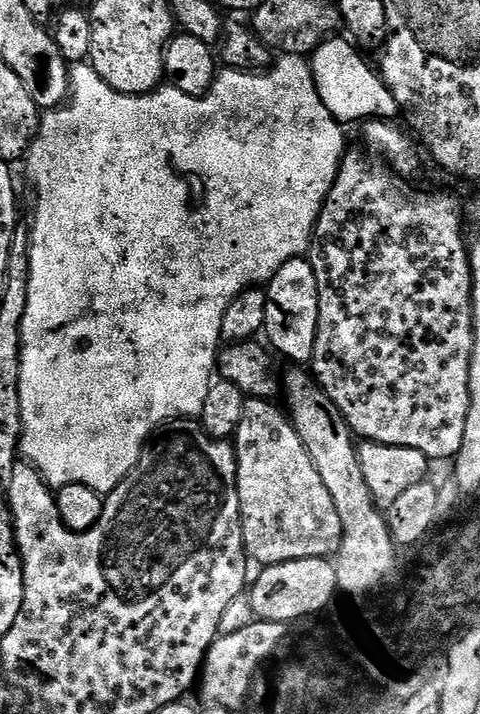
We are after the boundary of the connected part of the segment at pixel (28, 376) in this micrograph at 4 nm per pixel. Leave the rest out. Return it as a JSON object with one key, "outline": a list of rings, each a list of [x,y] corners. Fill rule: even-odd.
{"outline":[[[281,55],[273,63],[272,67],[263,72],[239,72],[233,68],[224,68],[217,71],[216,80],[212,88],[205,96],[187,96],[182,90],[171,86],[161,86],[155,92],[148,92],[145,96],[131,96],[114,90],[96,73],[91,63],[71,65],[70,68],[70,95],[66,103],[59,107],[45,111],[40,118],[40,133],[29,148],[26,157],[28,163],[28,176],[36,187],[36,213],[32,216],[32,228],[30,227],[31,244],[28,249],[30,258],[30,290],[28,291],[28,305],[26,306],[26,318],[22,322],[22,370],[20,371],[20,401],[22,402],[22,418],[24,419],[24,434],[20,438],[19,455],[27,463],[33,465],[40,477],[48,483],[48,487],[59,490],[68,484],[85,484],[94,491],[107,494],[116,489],[134,470],[143,454],[146,445],[153,439],[154,433],[161,426],[185,418],[199,417],[202,406],[206,402],[206,394],[214,382],[214,373],[217,371],[216,358],[222,347],[220,331],[222,330],[222,318],[226,318],[226,306],[238,298],[238,294],[247,292],[253,286],[267,285],[268,281],[286,266],[286,262],[303,257],[312,247],[312,231],[320,217],[322,206],[326,202],[326,194],[330,194],[330,186],[334,186],[334,178],[340,169],[340,163],[344,161],[346,145],[344,145],[345,125],[326,110],[322,98],[318,94],[318,86],[312,73],[312,65],[303,56]]]}

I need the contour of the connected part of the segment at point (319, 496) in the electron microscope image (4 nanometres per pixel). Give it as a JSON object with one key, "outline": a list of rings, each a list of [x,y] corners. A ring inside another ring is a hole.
{"outline":[[[248,398],[245,399],[242,410],[242,422],[238,426],[234,437],[234,447],[236,449],[236,485],[238,486],[238,502],[240,503],[240,521],[244,527],[244,545],[249,557],[256,560],[260,566],[269,564],[281,564],[287,560],[301,560],[302,558],[318,558],[319,556],[331,557],[340,548],[342,542],[342,518],[338,518],[338,509],[334,507],[334,498],[330,498],[330,493],[322,483],[322,477],[318,470],[314,470],[314,462],[310,462],[310,454],[306,446],[302,446],[302,438],[298,438],[296,427],[291,419],[283,411],[280,412],[272,405],[273,401],[268,398]]]}

